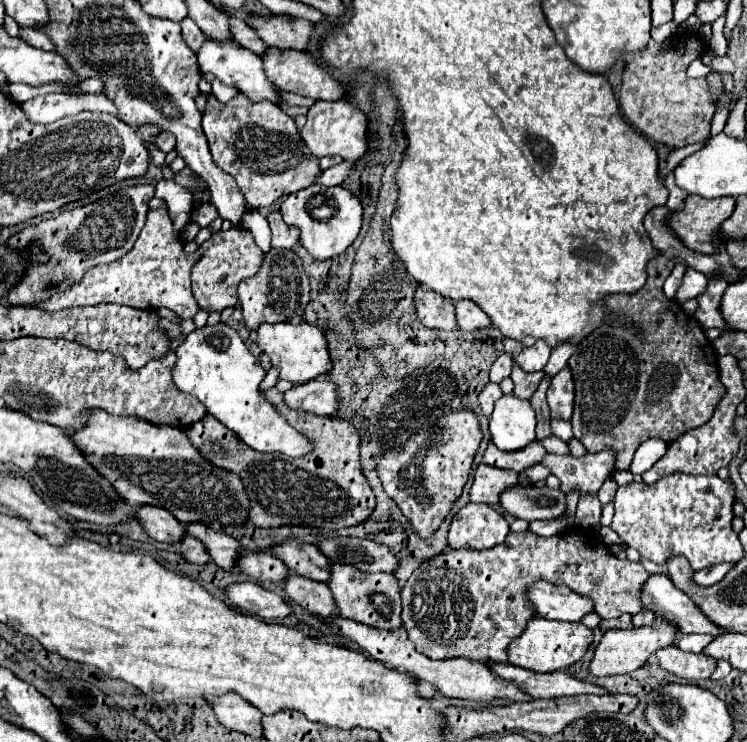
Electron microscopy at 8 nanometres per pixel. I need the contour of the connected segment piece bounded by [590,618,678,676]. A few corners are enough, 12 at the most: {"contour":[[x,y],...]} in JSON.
{"contour":[[664,618],[630,630],[608,630],[590,672],[638,670],[676,642],[678,626]]}

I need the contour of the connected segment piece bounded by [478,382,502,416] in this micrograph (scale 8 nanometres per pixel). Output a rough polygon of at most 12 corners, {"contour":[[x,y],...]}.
{"contour":[[486,384],[478,396],[484,416],[502,396],[498,384]]}

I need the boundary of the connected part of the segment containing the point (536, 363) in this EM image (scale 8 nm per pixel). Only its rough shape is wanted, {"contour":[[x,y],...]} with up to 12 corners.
{"contour":[[546,342],[522,348],[514,362],[524,372],[538,372],[550,358]]}

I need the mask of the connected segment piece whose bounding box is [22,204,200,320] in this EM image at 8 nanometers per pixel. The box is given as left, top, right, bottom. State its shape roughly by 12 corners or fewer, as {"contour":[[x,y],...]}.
{"contour":[[168,206],[148,212],[132,250],[84,272],[40,304],[46,312],[110,302],[168,308],[200,306]]}

